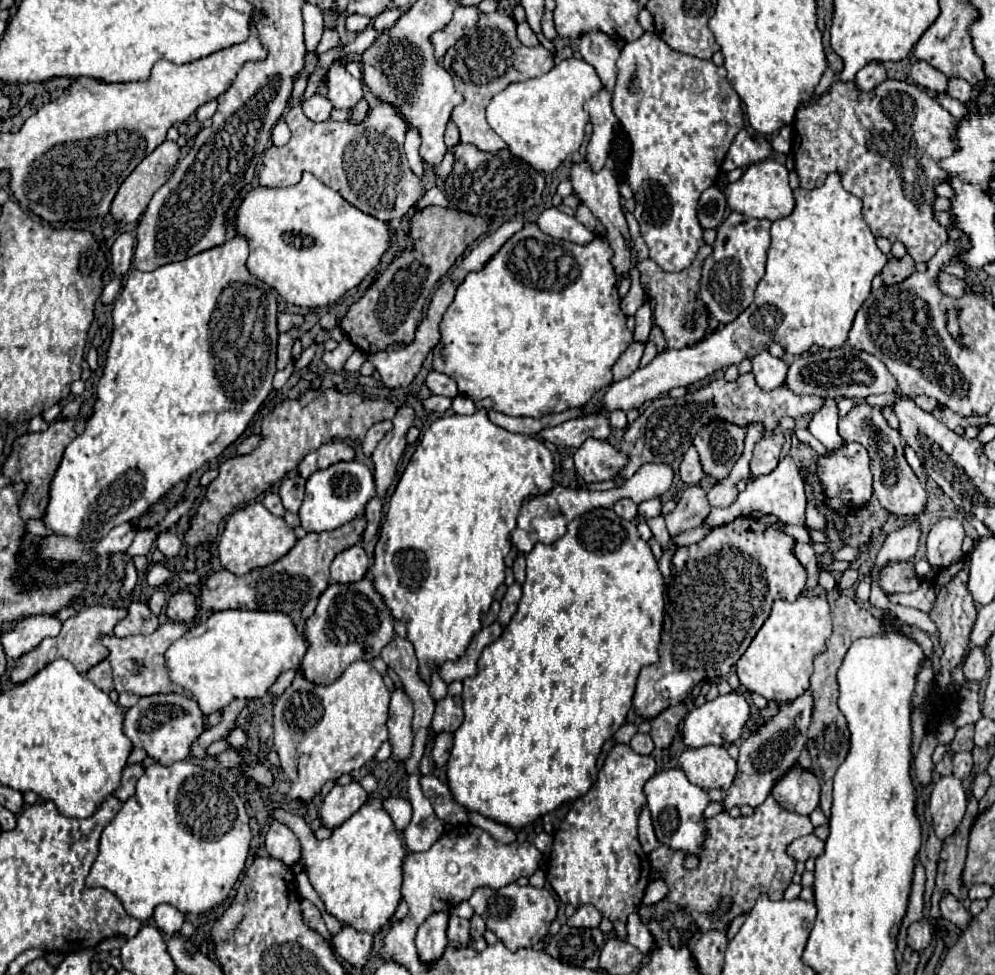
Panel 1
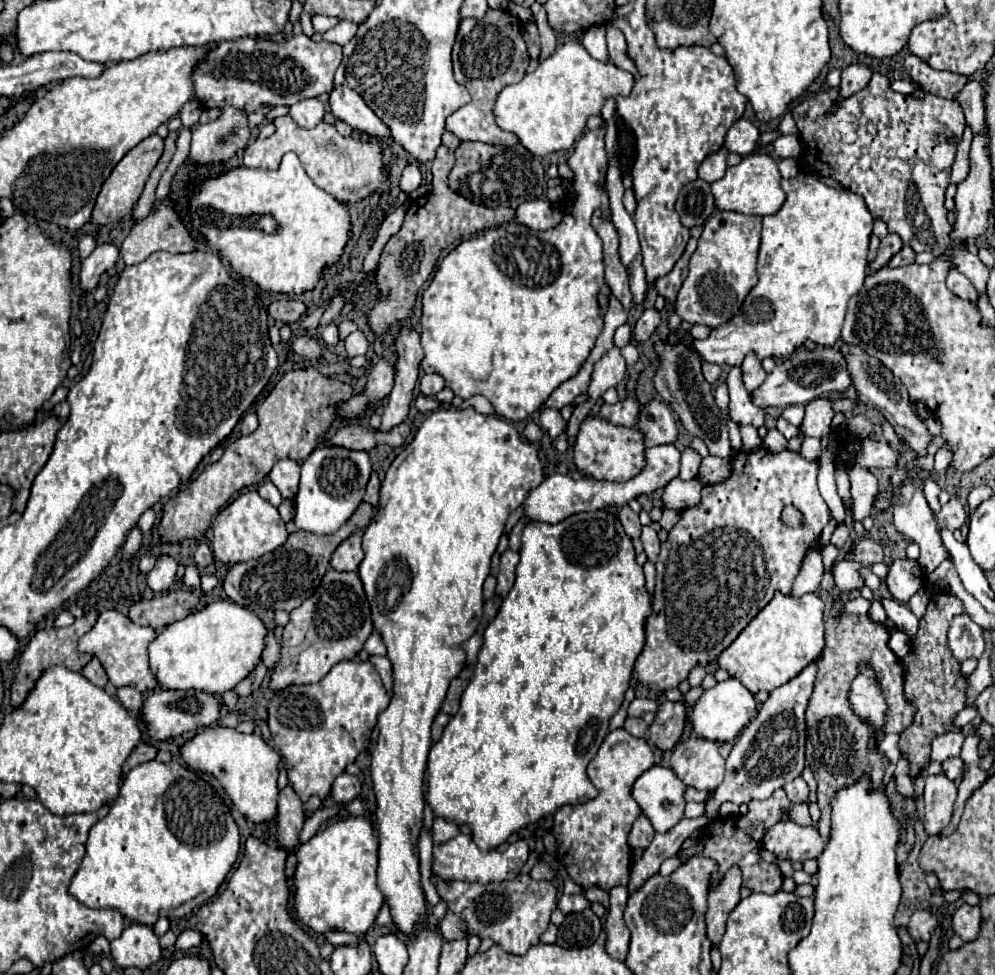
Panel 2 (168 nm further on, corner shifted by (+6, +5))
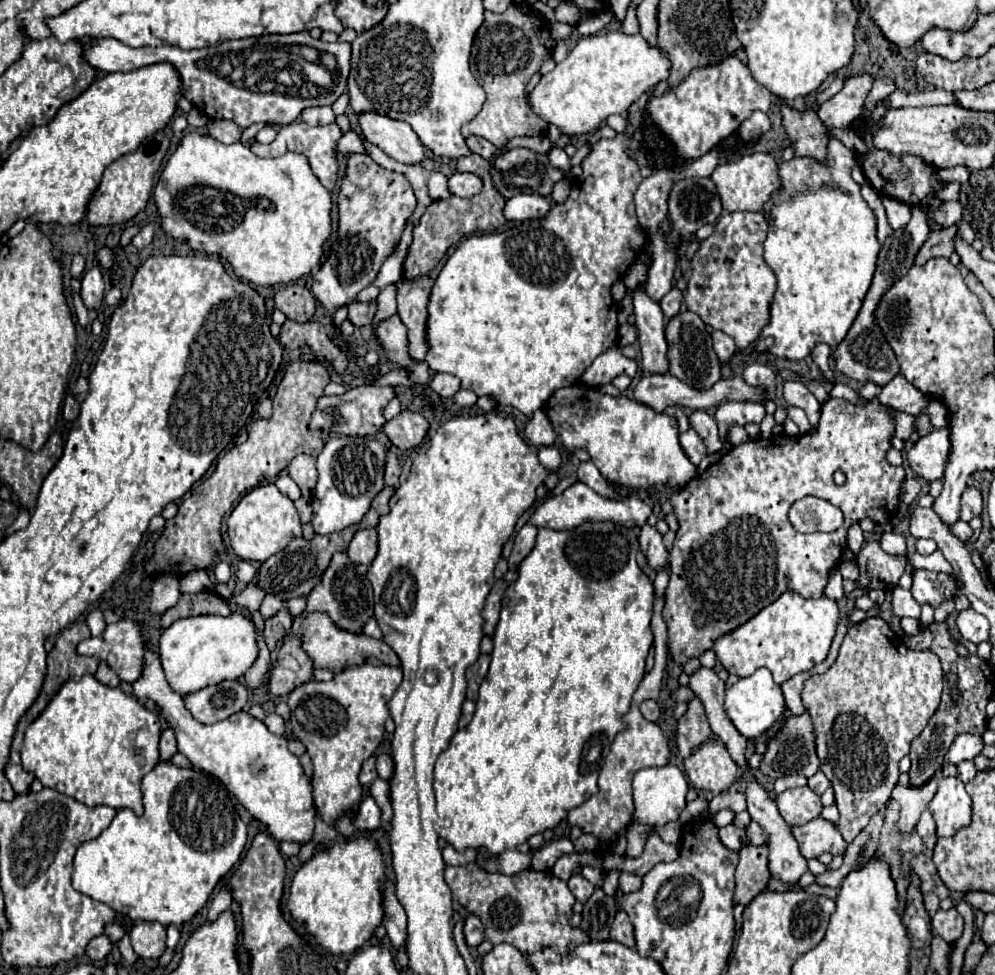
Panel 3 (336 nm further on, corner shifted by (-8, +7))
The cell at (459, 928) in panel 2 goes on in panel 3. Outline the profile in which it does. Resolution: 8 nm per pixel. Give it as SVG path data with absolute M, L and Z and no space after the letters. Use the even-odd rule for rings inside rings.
M469 915L469 917L465 919L463 933L465 933L467 945L473 945L473 947L477 947L477 945L485 939L485 935L483 935L483 925L481 925L479 917L475 917L475 915Z

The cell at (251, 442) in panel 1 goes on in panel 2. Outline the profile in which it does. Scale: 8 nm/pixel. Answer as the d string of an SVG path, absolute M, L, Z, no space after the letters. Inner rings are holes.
M249 411L249 413L245 413L245 417L241 419L241 433L243 435L249 435L249 433L253 433L255 429L257 429L257 415L253 413L253 411Z

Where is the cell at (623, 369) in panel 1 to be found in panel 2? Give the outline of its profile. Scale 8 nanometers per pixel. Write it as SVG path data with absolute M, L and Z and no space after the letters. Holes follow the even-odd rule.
M645 309L635 325L635 339L637 341L649 339L649 335L657 329L659 323L661 323L661 313L657 309Z

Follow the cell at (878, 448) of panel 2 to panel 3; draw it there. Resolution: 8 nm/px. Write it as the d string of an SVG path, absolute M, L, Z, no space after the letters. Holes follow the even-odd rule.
M935 429L907 449L907 463L919 477L931 483L935 479L943 479L947 453L949 453L949 431Z

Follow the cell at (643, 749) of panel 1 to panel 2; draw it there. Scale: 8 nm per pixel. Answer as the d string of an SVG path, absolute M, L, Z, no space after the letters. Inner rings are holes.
M627 717L625 719L625 729L633 735L633 737L643 737L647 731L647 723L639 717Z

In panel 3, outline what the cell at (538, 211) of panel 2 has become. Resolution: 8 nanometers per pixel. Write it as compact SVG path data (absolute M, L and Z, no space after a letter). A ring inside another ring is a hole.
M517 195L507 201L505 217L513 221L527 221L527 219L543 219L551 209L549 199L539 195Z

